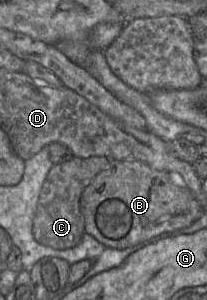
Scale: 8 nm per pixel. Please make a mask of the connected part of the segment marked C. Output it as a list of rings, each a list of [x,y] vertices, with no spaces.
[[[104,156],[72,157],[69,161],[52,166],[42,186],[33,219],[33,236],[39,244],[66,250],[80,243],[85,233],[80,210],[81,195],[95,176],[107,169],[112,161]]]

